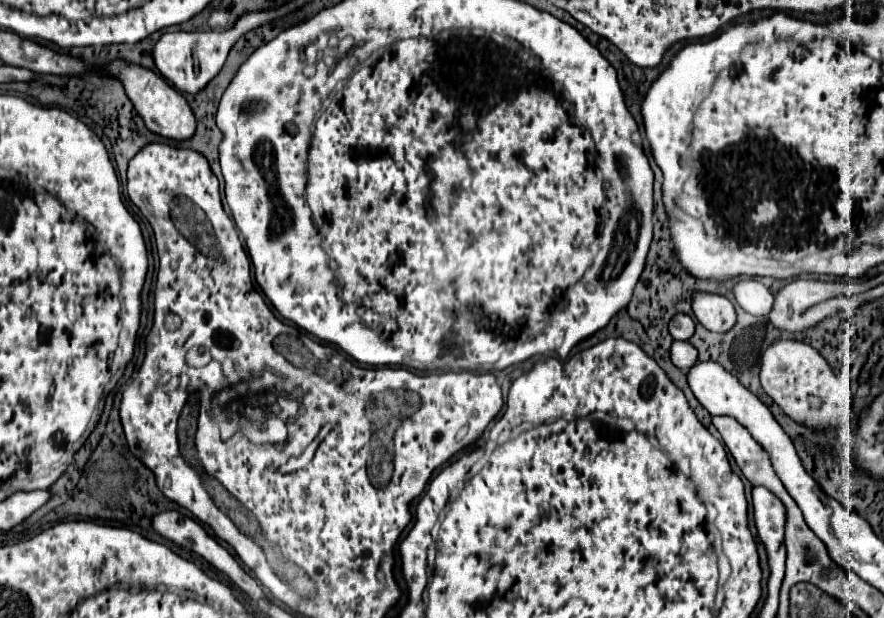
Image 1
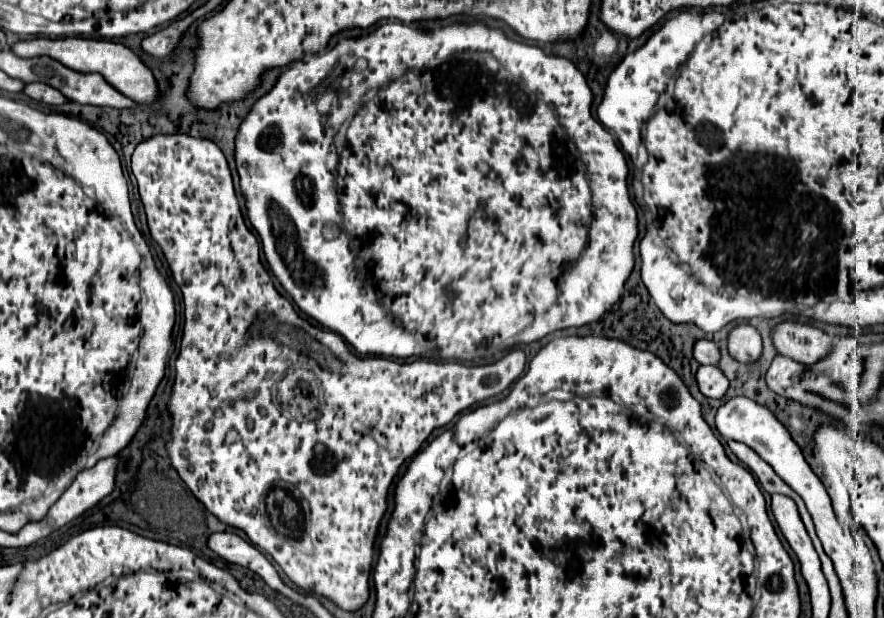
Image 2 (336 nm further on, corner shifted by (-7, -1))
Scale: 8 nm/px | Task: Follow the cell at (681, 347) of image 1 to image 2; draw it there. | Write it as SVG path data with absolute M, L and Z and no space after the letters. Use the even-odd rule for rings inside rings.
M699 366L695 378L697 378L699 390L707 398L721 398L729 388L725 374L721 374L721 370L717 366Z

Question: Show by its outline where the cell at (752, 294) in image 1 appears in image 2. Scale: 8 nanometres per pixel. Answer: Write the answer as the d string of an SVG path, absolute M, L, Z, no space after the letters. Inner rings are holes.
M783 320L775 324L771 340L779 354L803 364L813 364L831 350L831 338L823 330L799 320Z

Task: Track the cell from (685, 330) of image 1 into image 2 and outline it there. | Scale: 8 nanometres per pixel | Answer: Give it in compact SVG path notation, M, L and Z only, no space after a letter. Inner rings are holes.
M701 338L695 346L693 346L693 356L699 364L717 364L719 362L719 348L713 340L705 340Z

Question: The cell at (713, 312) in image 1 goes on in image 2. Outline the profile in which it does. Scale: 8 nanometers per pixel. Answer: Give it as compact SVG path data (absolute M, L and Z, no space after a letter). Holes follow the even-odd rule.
M737 324L727 338L729 354L739 362L753 362L761 356L761 334L751 324Z

